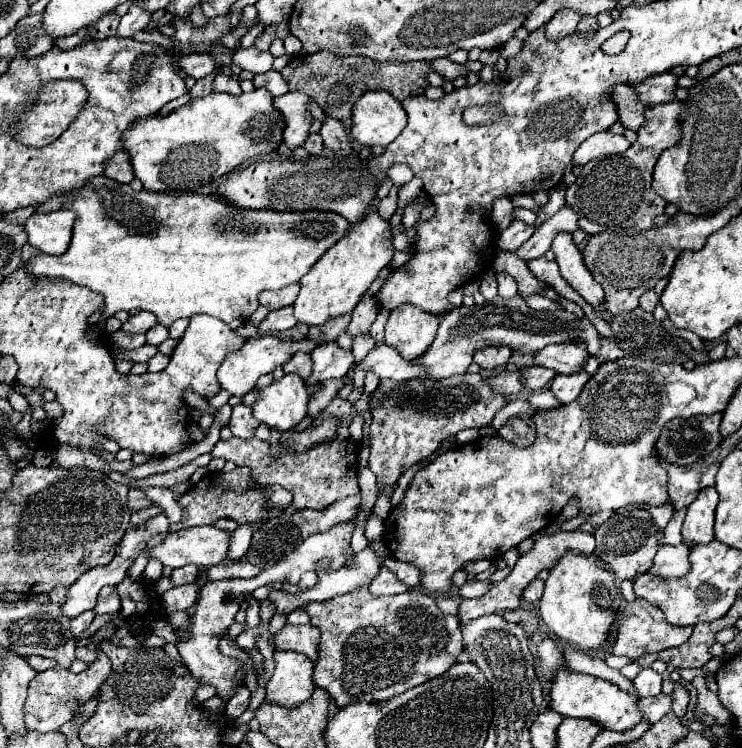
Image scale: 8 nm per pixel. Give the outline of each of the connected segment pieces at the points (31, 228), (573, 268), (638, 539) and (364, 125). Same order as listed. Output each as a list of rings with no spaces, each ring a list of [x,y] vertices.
[[[74,210],[32,214],[24,224],[28,232],[28,242],[44,254],[64,254],[72,238],[74,220]]]
[[[558,232],[554,236],[556,240],[552,242],[552,252],[556,254],[556,262],[560,266],[562,278],[594,308],[606,310],[604,308],[604,290],[602,286],[592,278],[590,270],[584,264],[580,248],[574,244],[572,234],[568,232]]]
[[[632,510],[630,514],[614,514],[594,532],[596,538],[594,556],[606,562],[608,570],[612,570],[620,580],[632,580],[650,570],[658,550],[656,532],[658,526],[652,522],[646,510]]]
[[[376,90],[366,92],[352,112],[352,136],[362,146],[388,146],[406,126],[406,112],[394,96]]]

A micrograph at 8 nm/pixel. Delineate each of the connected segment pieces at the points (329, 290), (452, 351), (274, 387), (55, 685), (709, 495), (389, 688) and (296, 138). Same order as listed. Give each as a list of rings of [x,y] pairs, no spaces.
[[[376,208],[362,218],[362,222],[352,224],[350,232],[338,244],[332,244],[330,250],[314,264],[310,272],[300,278],[300,294],[294,302],[294,316],[298,322],[308,326],[320,326],[330,318],[342,316],[354,310],[360,296],[376,280],[378,272],[392,260],[392,228]]]
[[[498,296],[496,302],[490,304],[474,304],[470,308],[460,306],[454,312],[448,312],[448,316],[440,320],[440,328],[436,332],[434,342],[422,356],[418,356],[418,360],[414,360],[414,364],[426,368],[426,376],[422,380],[442,380],[452,374],[464,374],[472,364],[474,352],[484,344],[506,344],[514,350],[536,352],[548,344],[560,342],[584,342],[588,346],[588,352],[596,356],[600,348],[600,334],[594,330],[588,318],[578,320],[566,310],[536,312],[528,308],[520,296],[514,296],[510,300],[502,300]]]
[[[286,374],[282,380],[276,380],[268,388],[260,390],[260,398],[254,404],[254,416],[272,430],[288,432],[306,418],[306,408],[306,384],[300,376]]]
[[[96,648],[96,652],[98,652],[98,656],[92,662],[92,668],[88,668],[80,674],[72,674],[70,670],[56,666],[56,668],[50,668],[50,670],[34,676],[34,680],[28,686],[28,698],[24,704],[24,718],[26,718],[28,730],[38,730],[38,732],[58,730],[64,722],[72,720],[74,704],[84,702],[90,698],[90,694],[94,696],[98,692],[102,680],[106,680],[106,676],[110,676],[110,658],[106,658],[106,654],[98,648]]]
[[[704,488],[698,498],[688,506],[682,536],[688,546],[710,544],[714,540],[714,510],[718,504],[716,488]]]
[[[360,588],[328,602],[312,602],[306,606],[306,612],[320,630],[320,660],[316,660],[314,684],[326,688],[338,708],[360,700],[380,702],[398,696],[404,690],[444,674],[452,662],[456,664],[456,656],[462,652],[460,620],[440,612],[434,598],[418,588],[410,588],[398,596],[372,596],[368,588]]]
[[[288,92],[284,96],[274,98],[274,106],[284,114],[286,128],[284,128],[284,144],[288,148],[298,148],[306,142],[310,134],[312,116],[308,112],[310,98],[304,92]]]

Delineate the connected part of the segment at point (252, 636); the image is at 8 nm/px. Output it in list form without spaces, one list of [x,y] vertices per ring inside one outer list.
[[[260,626],[248,628],[248,630],[244,630],[242,638],[236,638],[236,644],[238,644],[240,648],[244,648],[244,650],[254,650],[254,648],[258,648],[258,646],[256,646],[258,636],[260,636]]]

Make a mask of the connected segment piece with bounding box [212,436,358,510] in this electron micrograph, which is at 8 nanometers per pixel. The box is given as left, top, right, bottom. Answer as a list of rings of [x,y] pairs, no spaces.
[[[232,436],[226,442],[220,440],[212,450],[214,458],[232,460],[236,466],[250,468],[258,484],[264,484],[264,486],[280,484],[282,488],[292,492],[292,498],[294,498],[292,504],[296,508],[312,508],[312,510],[328,508],[332,502],[340,498],[358,494],[358,482],[356,482],[358,456],[356,454],[358,454],[358,444],[352,440],[340,440],[340,438],[332,440],[332,444],[320,444],[318,448],[310,448],[306,452],[298,452],[298,454],[286,452],[278,460],[270,458],[270,444],[258,438],[238,440]]]

